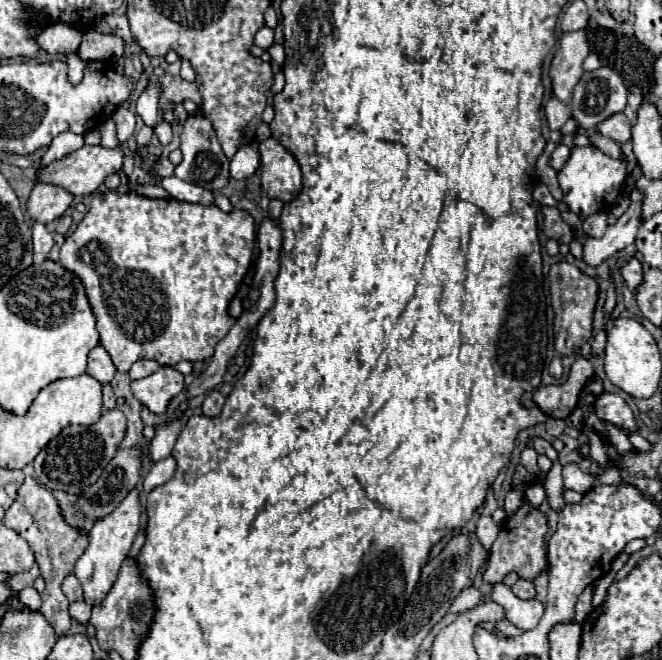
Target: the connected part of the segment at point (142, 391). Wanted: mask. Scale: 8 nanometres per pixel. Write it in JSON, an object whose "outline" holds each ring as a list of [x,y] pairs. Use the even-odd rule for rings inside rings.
{"outline":[[[163,366],[155,374],[131,382],[131,390],[135,398],[153,414],[165,414],[169,402],[185,390],[185,382],[177,370]]]}

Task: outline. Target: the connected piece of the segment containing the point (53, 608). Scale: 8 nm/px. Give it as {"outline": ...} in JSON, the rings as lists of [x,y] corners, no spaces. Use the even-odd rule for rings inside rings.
{"outline":[[[25,478],[25,484],[19,488],[17,500],[7,510],[3,522],[5,522],[5,526],[13,528],[19,536],[23,536],[27,540],[27,544],[31,546],[31,550],[35,554],[35,562],[39,564],[41,576],[47,584],[47,588],[41,596],[43,606],[39,608],[39,612],[53,624],[57,636],[67,634],[71,624],[67,624],[67,596],[63,594],[61,586],[63,586],[63,580],[69,574],[73,574],[75,562],[79,560],[79,556],[83,554],[83,550],[89,544],[89,534],[85,530],[71,528],[65,522],[63,514],[61,514],[61,506],[55,500],[55,496],[49,490],[45,490],[43,486],[39,486],[33,478]]]}

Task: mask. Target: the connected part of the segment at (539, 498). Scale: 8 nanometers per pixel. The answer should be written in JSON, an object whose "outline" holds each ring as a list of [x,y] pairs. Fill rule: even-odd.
{"outline":[[[531,485],[525,491],[525,496],[529,502],[533,502],[535,506],[539,506],[546,498],[546,492],[541,485]]]}

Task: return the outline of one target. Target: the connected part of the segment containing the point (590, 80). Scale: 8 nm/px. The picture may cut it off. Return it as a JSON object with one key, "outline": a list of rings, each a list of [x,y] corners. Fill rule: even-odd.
{"outline":[[[611,68],[585,72],[573,92],[573,118],[581,128],[595,128],[601,120],[625,110],[627,94],[621,76]]]}

